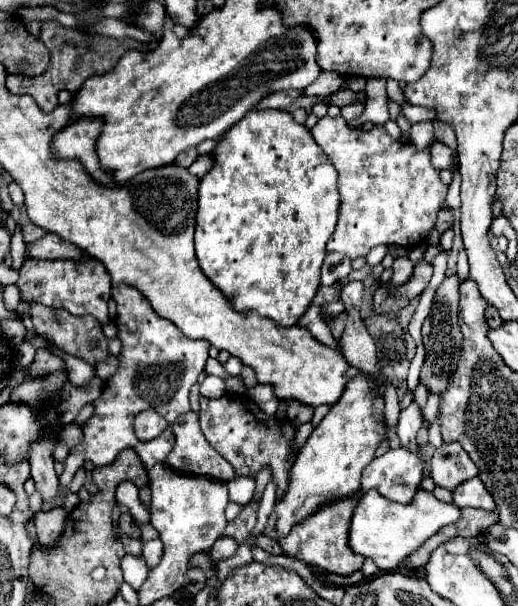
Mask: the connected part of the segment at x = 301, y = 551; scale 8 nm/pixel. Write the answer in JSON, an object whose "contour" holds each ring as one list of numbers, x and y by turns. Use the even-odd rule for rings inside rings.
{"contour":[[357,496,343,498,343,500,333,502,333,504,327,504,325,508,321,508,321,512,315,512,305,522,297,524,289,532,289,536,279,540,283,552,287,556,303,560,309,566,317,566,317,568,321,568,325,572,333,572,333,574,339,574,339,576,349,576,349,574,361,570,365,558,353,554,353,550,349,550,349,544,347,544,349,520,353,516,355,506,357,506]]}

